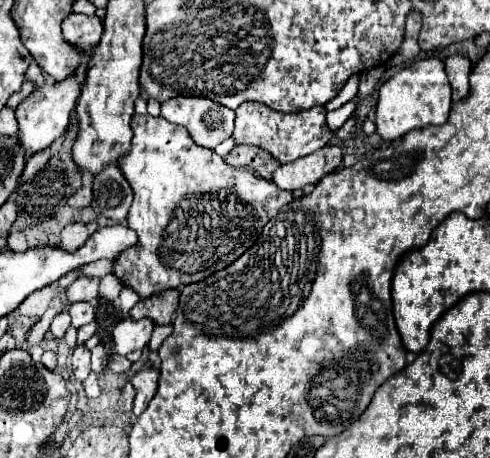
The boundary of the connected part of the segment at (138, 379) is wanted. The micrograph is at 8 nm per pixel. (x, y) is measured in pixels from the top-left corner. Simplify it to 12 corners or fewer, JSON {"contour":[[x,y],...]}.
{"contour":[[146,366],[130,378],[140,416],[158,388],[158,370]]}

